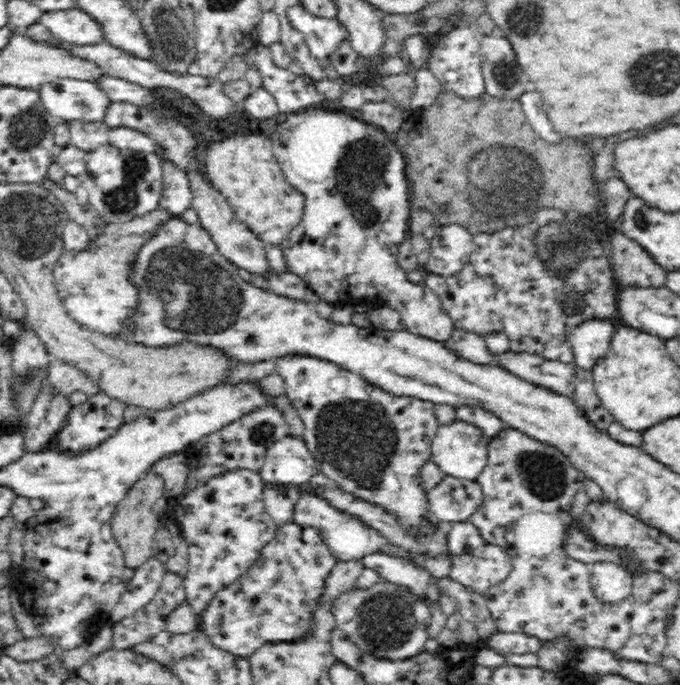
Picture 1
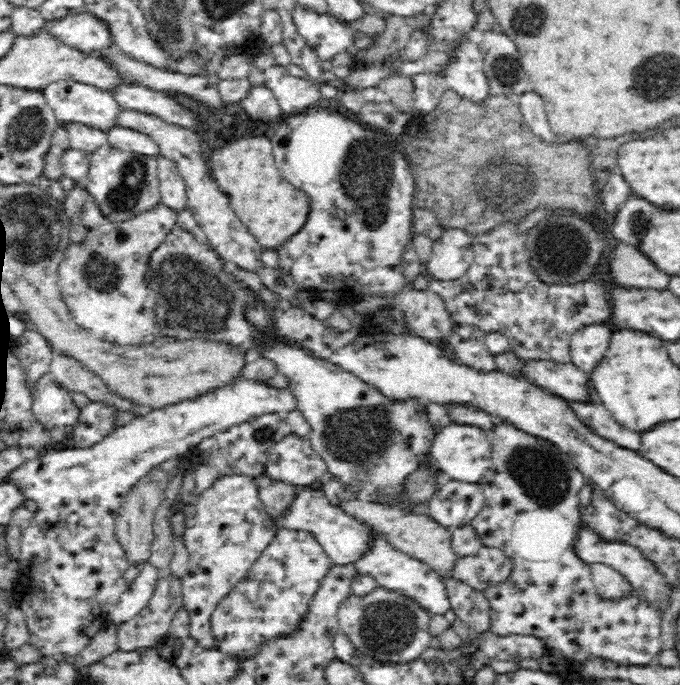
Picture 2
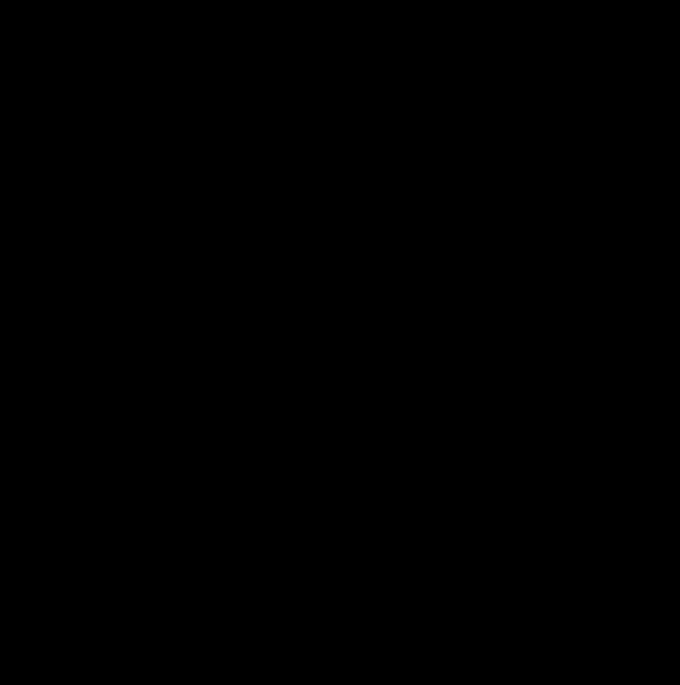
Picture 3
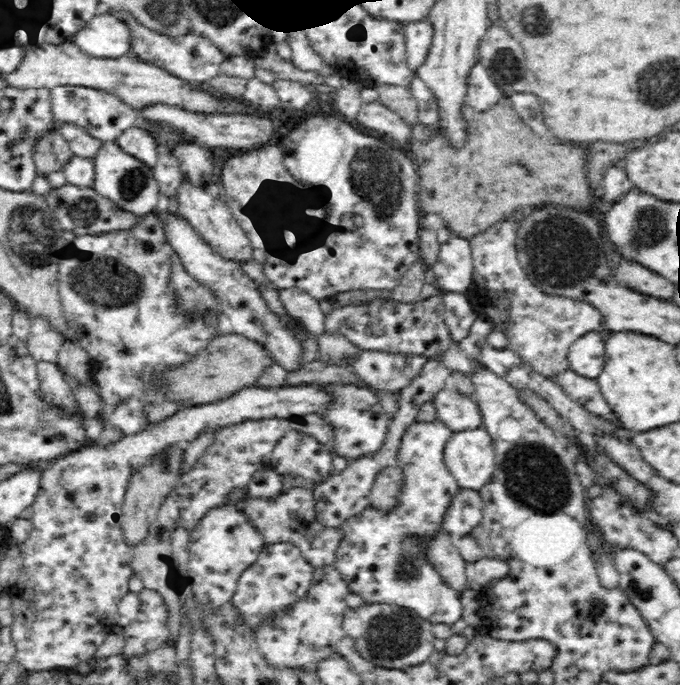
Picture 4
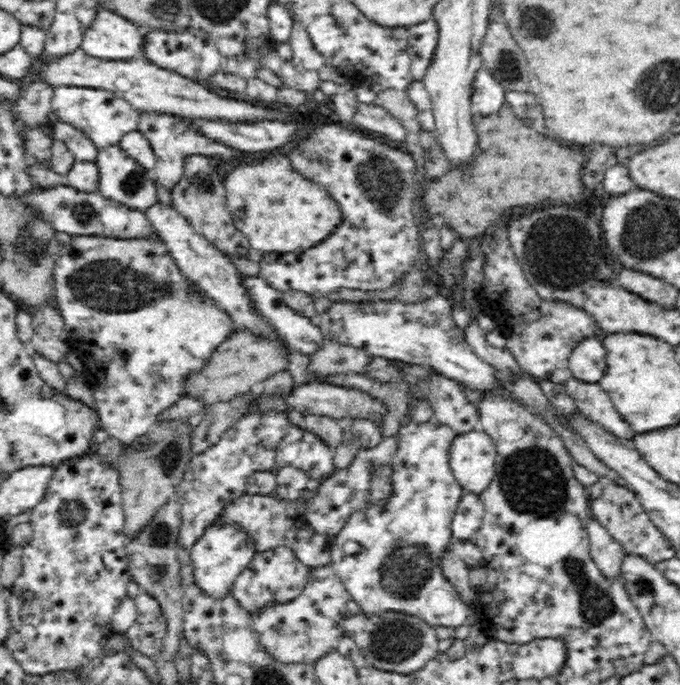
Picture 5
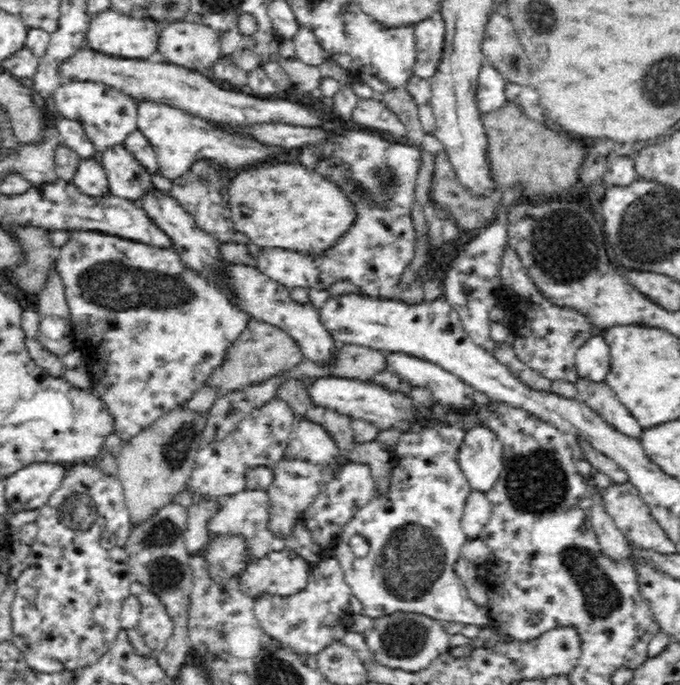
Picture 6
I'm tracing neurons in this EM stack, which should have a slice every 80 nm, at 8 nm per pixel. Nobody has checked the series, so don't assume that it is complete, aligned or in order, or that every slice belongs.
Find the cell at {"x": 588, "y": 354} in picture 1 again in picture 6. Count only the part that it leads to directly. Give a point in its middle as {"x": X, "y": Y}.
{"x": 592, "y": 361}

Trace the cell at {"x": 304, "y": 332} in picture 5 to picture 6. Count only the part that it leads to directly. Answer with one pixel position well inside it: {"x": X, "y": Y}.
{"x": 266, "y": 301}

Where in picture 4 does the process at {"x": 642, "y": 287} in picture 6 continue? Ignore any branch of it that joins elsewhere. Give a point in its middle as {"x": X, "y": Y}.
{"x": 633, "y": 275}

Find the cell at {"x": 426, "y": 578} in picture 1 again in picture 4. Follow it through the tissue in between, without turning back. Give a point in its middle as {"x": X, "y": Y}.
{"x": 383, "y": 560}

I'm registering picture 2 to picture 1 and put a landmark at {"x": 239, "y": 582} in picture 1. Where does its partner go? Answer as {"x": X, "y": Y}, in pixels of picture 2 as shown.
{"x": 239, "y": 582}

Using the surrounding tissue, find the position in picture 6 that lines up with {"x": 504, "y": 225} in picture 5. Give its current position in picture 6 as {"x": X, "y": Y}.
{"x": 507, "y": 218}

